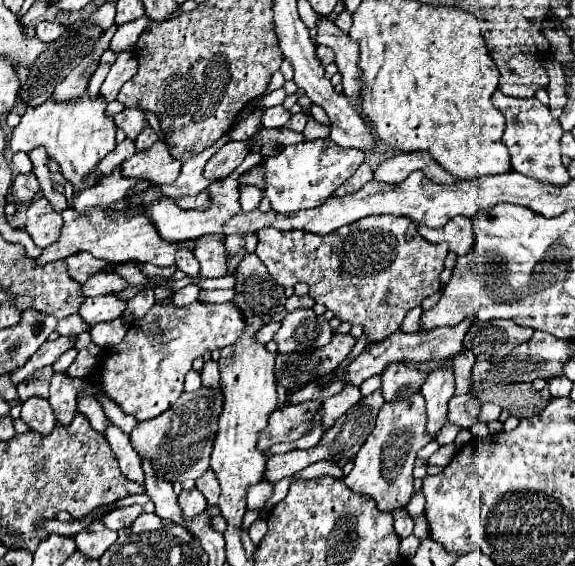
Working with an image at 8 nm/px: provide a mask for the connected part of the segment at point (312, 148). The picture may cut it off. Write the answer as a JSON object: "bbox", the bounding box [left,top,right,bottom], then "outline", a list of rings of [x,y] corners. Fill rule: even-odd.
{"bbox":[240,140,364,214],"outline":[[[308,140],[302,144],[286,146],[280,154],[262,160],[266,166],[266,190],[258,190],[256,186],[240,186],[240,204],[244,212],[252,212],[260,206],[264,196],[270,198],[272,210],[290,214],[304,208],[316,208],[328,200],[338,186],[342,186],[364,162],[362,150],[348,150],[338,146],[332,140]]]}

